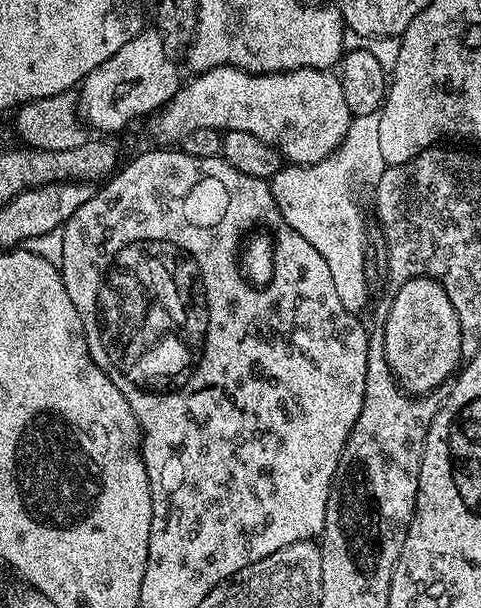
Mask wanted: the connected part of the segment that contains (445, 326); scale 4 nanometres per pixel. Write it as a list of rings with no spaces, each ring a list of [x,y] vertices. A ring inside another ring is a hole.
[[[412,277],[401,282],[397,289],[383,322],[384,357],[387,359],[389,372],[407,394],[423,395],[435,392],[449,376],[450,379],[455,374],[462,361],[461,324],[458,323],[457,312],[454,311],[445,289],[432,277]]]

